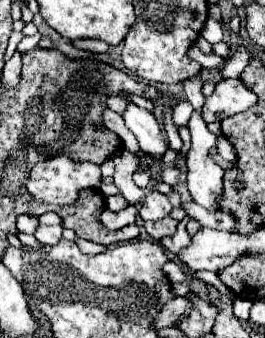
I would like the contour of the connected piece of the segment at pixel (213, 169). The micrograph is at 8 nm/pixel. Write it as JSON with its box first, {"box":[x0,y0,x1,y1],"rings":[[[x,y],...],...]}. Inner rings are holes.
{"box":[186,110,224,210],"rings":[[[194,110],[188,120],[188,130],[192,136],[192,146],[186,154],[188,166],[188,190],[196,204],[206,210],[220,210],[220,194],[222,194],[222,176],[224,170],[210,158],[210,148],[216,142],[216,136],[206,128],[200,112]]]}

